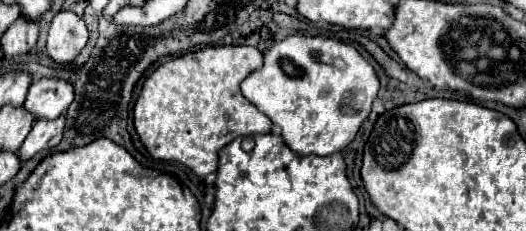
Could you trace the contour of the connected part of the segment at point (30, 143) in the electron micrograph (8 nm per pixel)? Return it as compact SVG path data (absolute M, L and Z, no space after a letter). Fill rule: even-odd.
M65 116L57 118L57 120L45 120L45 118L35 120L33 130L29 132L23 146L19 148L19 160L27 162L37 152L55 148L63 138L63 126L65 126Z

